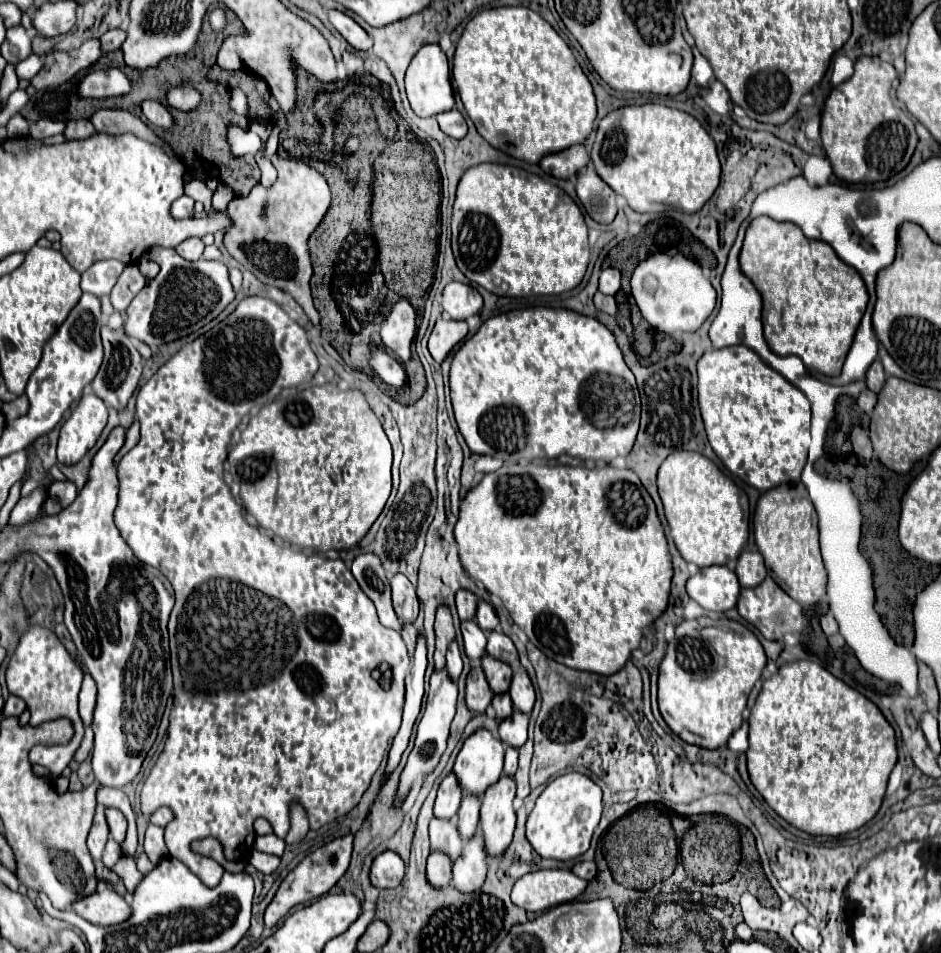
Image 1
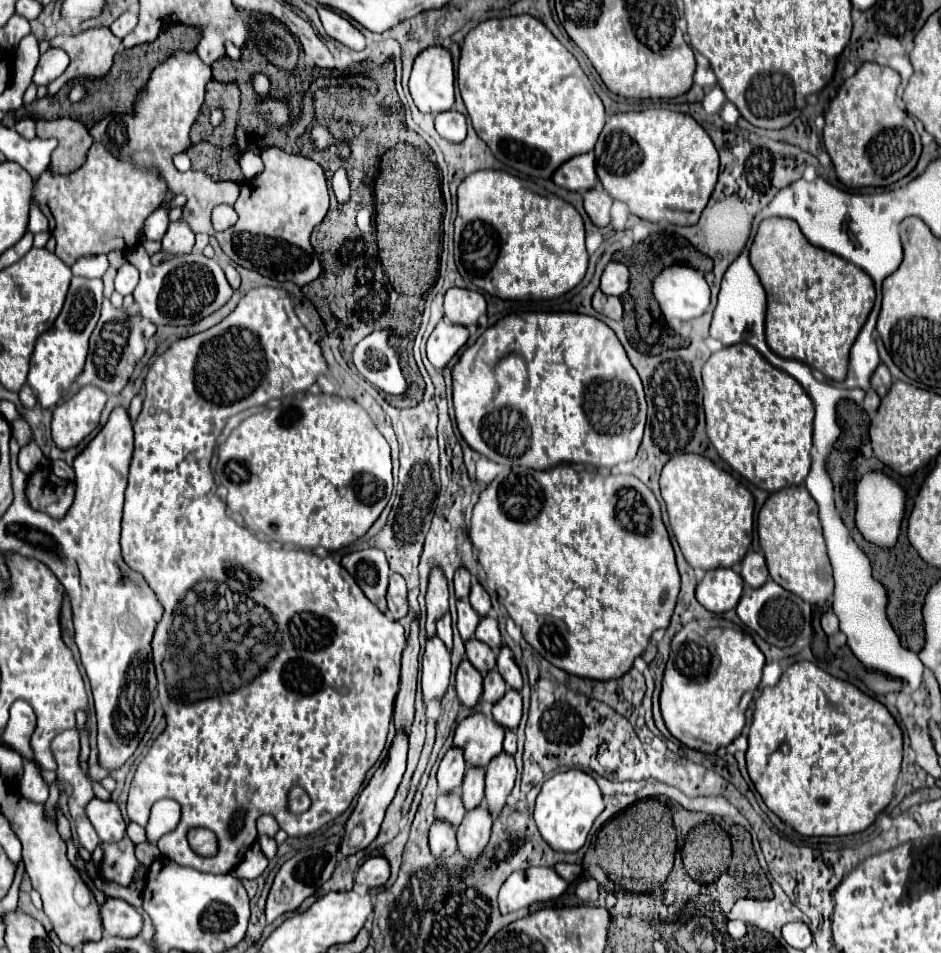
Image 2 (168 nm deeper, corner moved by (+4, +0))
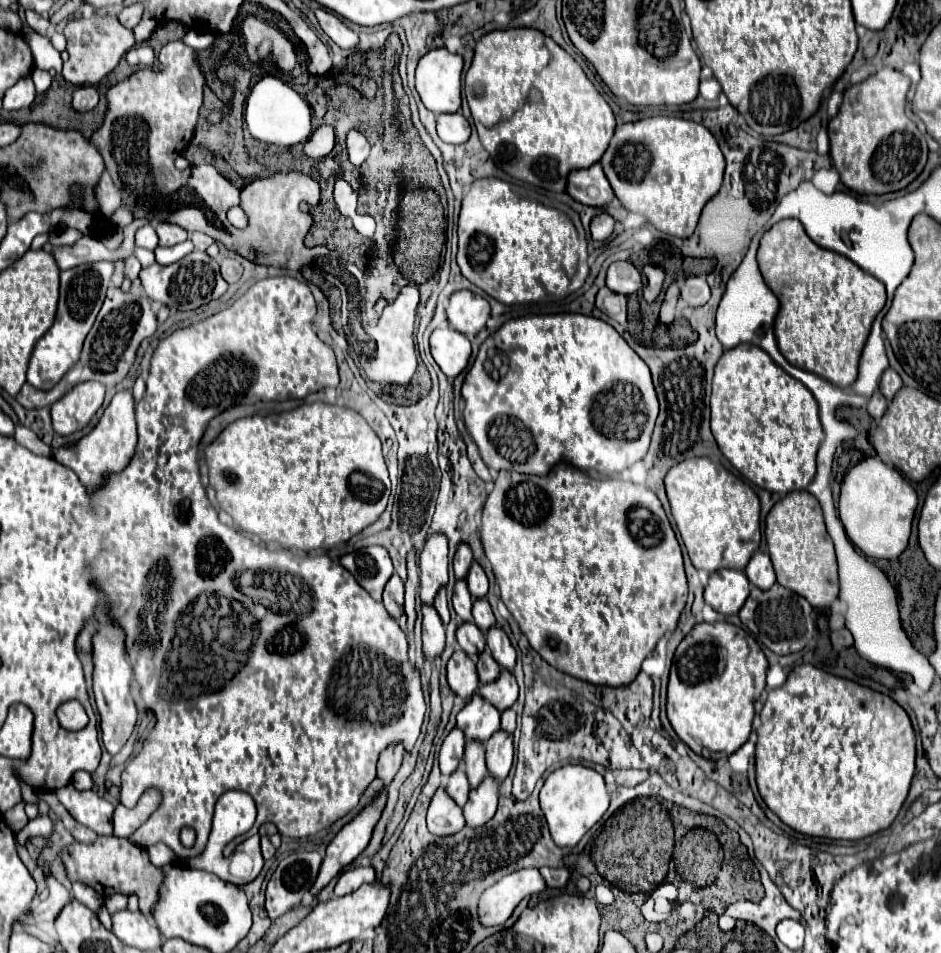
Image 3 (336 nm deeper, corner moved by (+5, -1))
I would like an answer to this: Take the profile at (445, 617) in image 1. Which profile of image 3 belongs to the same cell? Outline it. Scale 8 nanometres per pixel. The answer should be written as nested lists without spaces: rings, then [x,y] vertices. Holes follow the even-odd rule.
[[[442,534],[428,538],[420,554],[420,598],[432,606],[440,588],[448,584],[448,540]]]

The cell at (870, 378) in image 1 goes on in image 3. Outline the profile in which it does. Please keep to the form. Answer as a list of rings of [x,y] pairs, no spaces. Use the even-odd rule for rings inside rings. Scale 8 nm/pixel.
[[[892,368],[884,370],[884,374],[882,374],[882,378],[880,378],[880,392],[884,394],[884,398],[886,398],[888,402],[894,398],[894,394],[900,390],[900,386],[902,386],[902,380],[900,380],[898,372],[892,370]]]

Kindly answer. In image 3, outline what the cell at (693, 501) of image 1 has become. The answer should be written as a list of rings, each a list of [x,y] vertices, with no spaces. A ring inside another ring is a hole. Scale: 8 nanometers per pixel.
[[[686,458],[672,466],[664,478],[672,516],[698,570],[744,570],[760,544],[760,502],[750,486],[710,458]]]

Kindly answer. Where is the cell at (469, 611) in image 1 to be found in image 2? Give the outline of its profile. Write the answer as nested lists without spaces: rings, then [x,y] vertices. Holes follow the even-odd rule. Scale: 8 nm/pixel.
[[[459,567],[455,571],[455,597],[457,599],[467,599],[469,585],[471,585],[471,573],[465,567]]]

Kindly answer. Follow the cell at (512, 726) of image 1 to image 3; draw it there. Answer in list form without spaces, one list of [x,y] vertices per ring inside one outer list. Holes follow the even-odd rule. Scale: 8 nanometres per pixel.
[[[502,672],[496,682],[482,686],[480,694],[484,700],[488,700],[492,706],[496,706],[496,710],[504,712],[504,710],[512,708],[518,700],[516,678],[512,676],[512,672]]]

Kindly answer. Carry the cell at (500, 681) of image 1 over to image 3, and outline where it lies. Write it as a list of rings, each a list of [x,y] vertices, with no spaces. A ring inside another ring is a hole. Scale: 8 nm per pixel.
[[[474,622],[460,624],[460,628],[456,630],[456,640],[458,640],[460,648],[474,660],[478,658],[478,654],[482,654],[486,650],[486,638]]]

